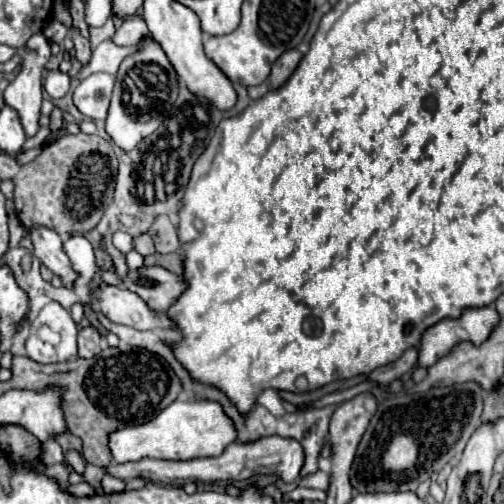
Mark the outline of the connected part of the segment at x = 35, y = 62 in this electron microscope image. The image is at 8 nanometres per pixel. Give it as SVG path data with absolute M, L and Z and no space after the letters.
M42 32L32 36L22 48L22 70L16 80L4 90L4 102L18 112L26 138L32 138L40 130L40 106L42 106L42 70L50 58L50 42Z

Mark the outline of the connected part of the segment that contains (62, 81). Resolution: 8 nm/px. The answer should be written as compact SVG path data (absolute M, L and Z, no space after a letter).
M50 70L44 78L44 90L52 98L62 98L70 88L70 76L60 72L60 70Z

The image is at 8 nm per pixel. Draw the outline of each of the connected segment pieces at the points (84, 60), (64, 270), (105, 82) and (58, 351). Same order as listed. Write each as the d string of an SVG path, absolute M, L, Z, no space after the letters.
M72 30L72 40L74 40L74 48L76 48L76 60L80 62L80 66L86 66L90 60L90 42L86 38L82 38L76 30Z
M38 228L38 230L28 230L32 242L34 242L34 254L38 256L38 260L54 274L62 280L62 284L70 290L74 290L78 272L74 270L74 266L70 264L64 246L62 246L62 238L48 228Z
M92 74L86 80L82 80L74 90L74 104L84 116L92 120L104 120L112 88L114 88L114 76Z
M58 302L46 304L28 324L26 356L38 364L66 362L76 356L78 326Z

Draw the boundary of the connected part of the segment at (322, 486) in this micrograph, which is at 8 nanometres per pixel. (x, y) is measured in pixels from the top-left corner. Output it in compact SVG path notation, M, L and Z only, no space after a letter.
M318 470L314 476L308 476L308 478L302 478L300 480L300 486L306 486L306 488L318 488L318 490L326 490L326 470Z

